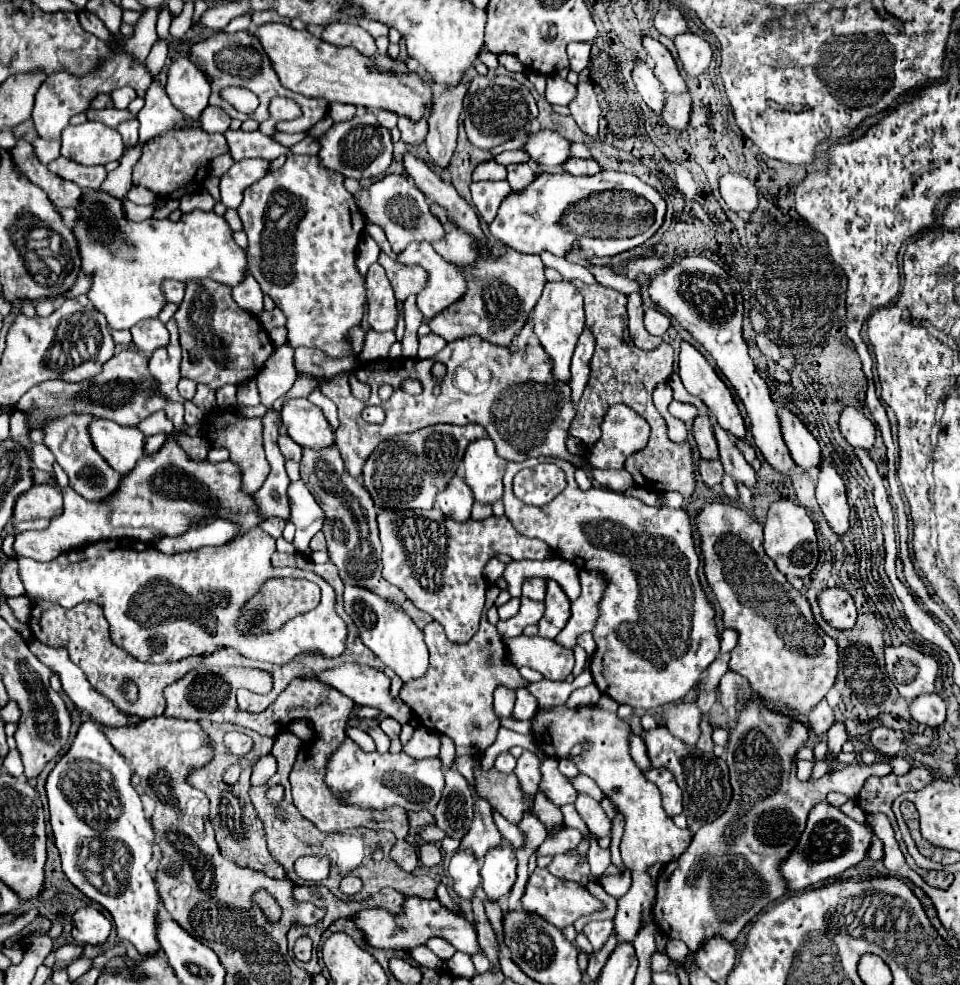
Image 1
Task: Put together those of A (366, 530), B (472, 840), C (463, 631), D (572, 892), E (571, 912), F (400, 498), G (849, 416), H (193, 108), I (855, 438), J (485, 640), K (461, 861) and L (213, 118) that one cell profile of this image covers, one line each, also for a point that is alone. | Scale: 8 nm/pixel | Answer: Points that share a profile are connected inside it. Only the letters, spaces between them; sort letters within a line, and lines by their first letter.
A
B
C
D E
F
G I
H
J
K
L

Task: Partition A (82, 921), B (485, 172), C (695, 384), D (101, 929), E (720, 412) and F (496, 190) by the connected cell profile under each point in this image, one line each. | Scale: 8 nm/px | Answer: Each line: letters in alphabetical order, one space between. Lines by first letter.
A D
B
C E
F

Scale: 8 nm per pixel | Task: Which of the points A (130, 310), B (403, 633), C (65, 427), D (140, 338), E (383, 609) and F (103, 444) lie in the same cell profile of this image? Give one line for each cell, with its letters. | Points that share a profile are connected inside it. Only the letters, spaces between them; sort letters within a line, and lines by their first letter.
A
B E
C
D
F

